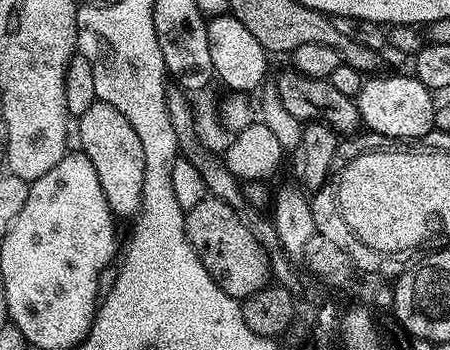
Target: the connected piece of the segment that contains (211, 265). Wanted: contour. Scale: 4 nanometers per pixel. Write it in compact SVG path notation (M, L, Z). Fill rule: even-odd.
M207 195L186 210L186 234L208 275L229 297L245 299L266 288L271 280L270 263L265 249L241 221L240 212L219 198Z

